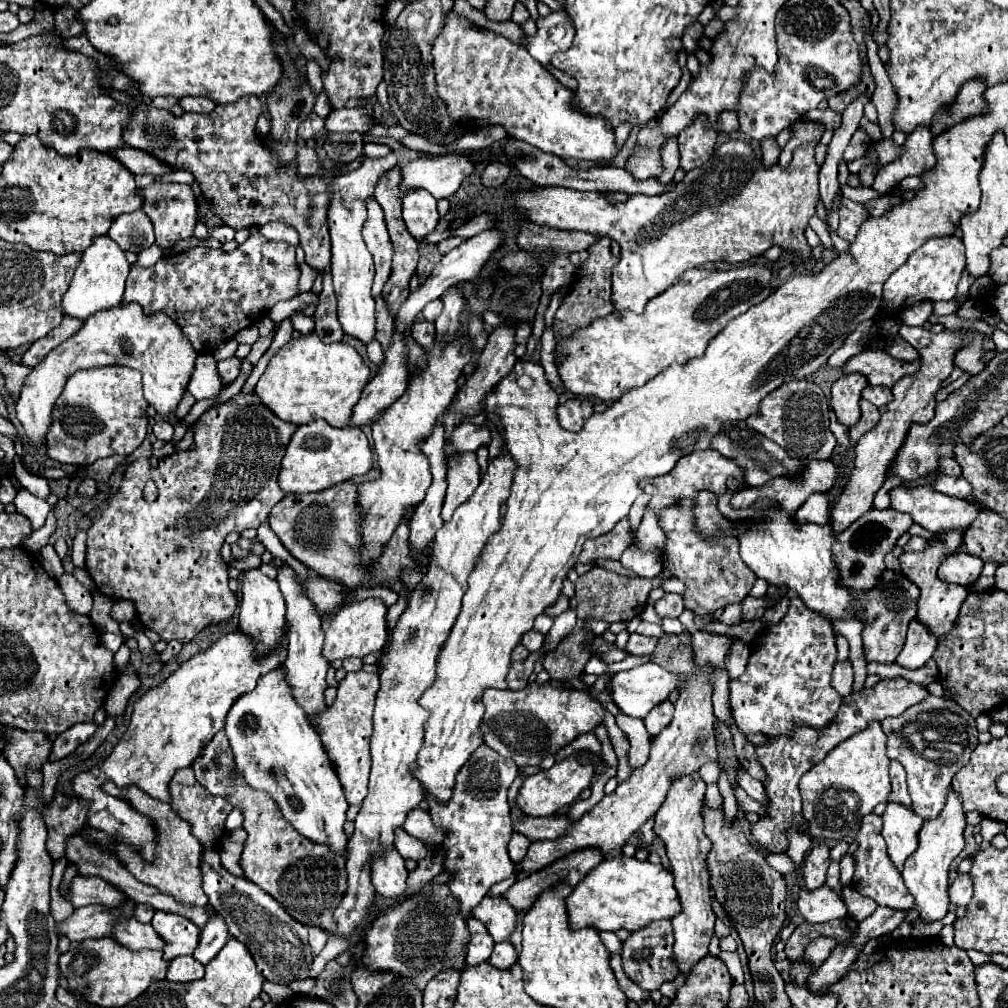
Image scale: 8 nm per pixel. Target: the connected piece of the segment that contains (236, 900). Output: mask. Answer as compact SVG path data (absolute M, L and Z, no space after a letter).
M214 847L202 849L200 869L204 877L204 893L208 897L210 907L226 921L230 935L248 947L264 979L284 985L296 979L306 979L314 959L308 945L308 927L294 921L282 909L282 905L274 901L270 895L266 895L260 887L256 887L244 877L238 879L232 873L228 873L220 865L220 857Z

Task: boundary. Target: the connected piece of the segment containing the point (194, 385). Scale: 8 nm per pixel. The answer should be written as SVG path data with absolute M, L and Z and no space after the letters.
M200 353L196 359L196 369L188 383L188 393L200 399L214 399L222 389L222 381L218 379L216 359L210 353Z

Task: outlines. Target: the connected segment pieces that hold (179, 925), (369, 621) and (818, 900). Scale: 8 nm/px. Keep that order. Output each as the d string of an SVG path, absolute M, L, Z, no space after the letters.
M156 911L152 919L152 927L158 933L158 937L164 941L162 957L166 961L178 955L192 955L200 939L200 927L194 927L194 923L186 921L180 915Z
M364 599L364 601L352 601L338 609L338 613L330 621L324 623L324 651L322 655L328 661L334 659L346 659L346 657L366 657L368 653L378 653L386 643L386 605L380 599Z
M826 883L818 891L808 891L806 887L798 893L798 909L808 923L826 923L832 919L844 919L848 915L844 901Z

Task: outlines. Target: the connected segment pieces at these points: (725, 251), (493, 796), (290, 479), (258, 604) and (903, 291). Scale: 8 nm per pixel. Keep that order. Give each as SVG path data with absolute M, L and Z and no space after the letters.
M730 139L714 151L710 161L688 171L674 189L656 197L630 195L626 203L618 205L608 203L602 193L582 193L566 187L532 187L526 191L514 191L506 197L506 201L526 219L538 225L548 225L564 231L594 231L618 241L622 247L622 259L612 271L614 311L630 309L634 313L642 313L646 303L664 293L670 285L678 283L684 271L710 261L728 259L730 265L742 263L750 257L762 255L772 245L780 245L788 255L796 255L802 261L808 261L812 257L812 247L806 243L804 231L810 217L816 213L820 171L814 159L814 147L814 141L800 145L794 151L788 167L780 167L778 163L764 167L762 153L756 147L742 139Z
M482 745L470 757L470 763L462 767L462 773L458 773L450 805L438 805L430 797L426 799L434 825L448 829L448 837L442 843L442 849L448 851L446 869L454 873L448 887L458 899L466 919L472 917L472 909L482 901L494 883L500 883L514 873L514 863L506 851L512 837L512 819L506 793L516 775L518 767L512 759L504 759L488 745Z
M318 419L314 423L298 427L296 433L292 435L282 459L278 485L284 493L314 493L334 487L336 483L348 481L356 475L364 475L366 471L370 471L370 467L372 449L362 429L358 427L336 429L330 427L326 421Z
M248 569L242 573L242 603L240 603L240 631L258 639L258 653L266 655L278 647L284 635L286 601L276 579L270 579L260 569Z
M938 237L928 239L918 251L914 251L908 261L890 275L884 283L884 303L888 313L896 313L920 301L950 301L956 297L956 285L966 267L964 243L958 237Z

